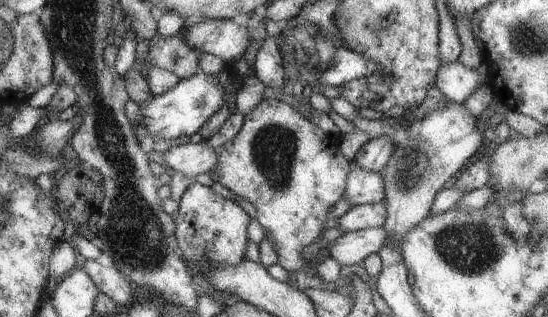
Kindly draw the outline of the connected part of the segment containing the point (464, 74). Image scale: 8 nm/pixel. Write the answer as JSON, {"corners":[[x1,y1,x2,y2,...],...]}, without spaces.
{"corners":[[484,60,479,70,472,70,460,61,442,63,436,73,435,85,446,99,464,103,478,84,488,83,489,72,489,66]]}

